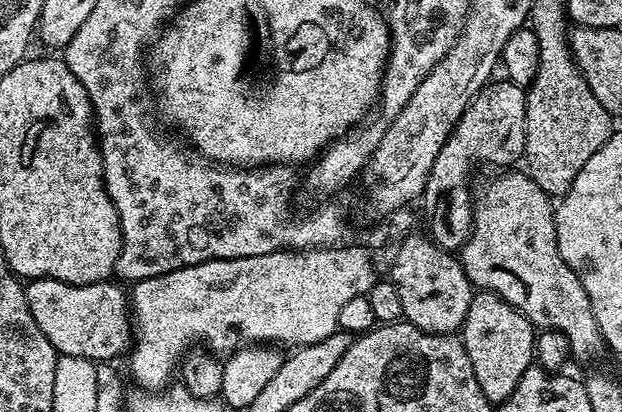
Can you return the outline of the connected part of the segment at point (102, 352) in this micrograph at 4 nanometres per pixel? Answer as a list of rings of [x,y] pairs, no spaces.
[[[111,279],[99,280],[93,284],[67,284],[57,280],[29,280],[24,293],[30,306],[30,314],[34,314],[34,322],[38,322],[38,330],[50,338],[50,346],[61,356],[86,358],[93,362],[112,362],[129,351],[134,336],[130,331],[130,296],[119,288],[119,283],[112,284]]]

